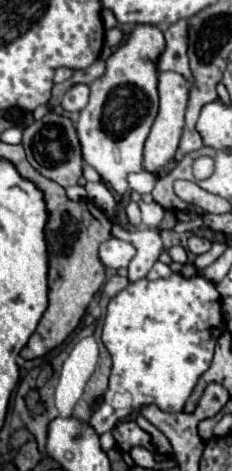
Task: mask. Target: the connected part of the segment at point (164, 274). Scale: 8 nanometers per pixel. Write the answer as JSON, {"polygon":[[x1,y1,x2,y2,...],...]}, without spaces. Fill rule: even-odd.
{"polygon":[[157,261,157,265,153,265,153,271,147,275,147,279,155,281,155,279,167,279,167,277,171,277,171,275,173,275,173,271,171,271,165,263]]}

